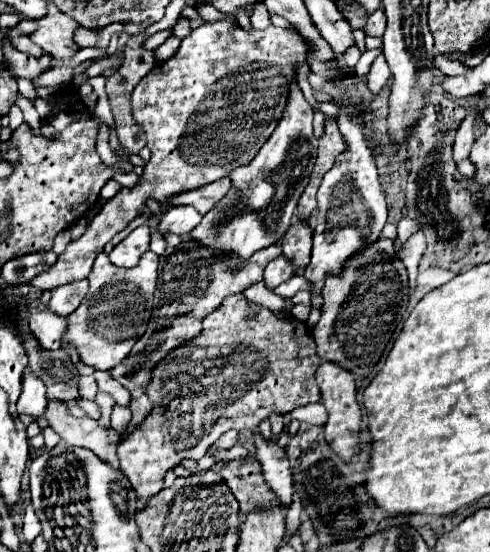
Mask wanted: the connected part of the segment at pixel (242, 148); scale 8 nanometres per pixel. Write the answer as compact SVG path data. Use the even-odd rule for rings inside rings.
M220 20L206 22L204 26L192 30L192 34L182 40L178 52L170 60L156 64L132 92L134 120L144 128L148 136L148 148L152 150L152 158L146 162L144 174L140 176L138 184L130 190L122 188L112 200L108 200L108 204L104 204L102 210L92 218L86 232L78 240L72 240L58 256L56 264L40 272L32 280L32 286L40 290L52 290L74 280L84 280L90 274L98 252L102 252L102 248L120 230L124 230L136 216L140 216L140 210L146 208L148 196L154 196L160 202L162 210L168 210L166 200L174 194L206 186L228 176L236 166L250 162L258 154L260 146L270 138L280 120L280 114L286 108L290 82L292 76L296 76L294 66L306 60L308 44L294 28L286 30L268 26L266 30L252 28L250 32L246 32L240 26L234 26L232 20Z

